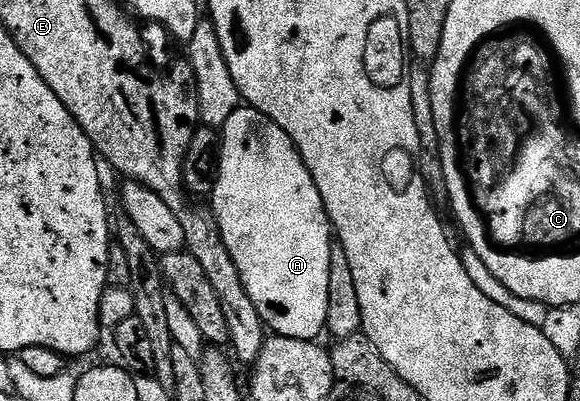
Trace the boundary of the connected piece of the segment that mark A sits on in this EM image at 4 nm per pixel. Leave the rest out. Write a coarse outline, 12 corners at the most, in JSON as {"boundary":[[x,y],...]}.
{"boundary":[[230,114],[210,207],[275,335],[316,340],[332,224],[294,142]]}

